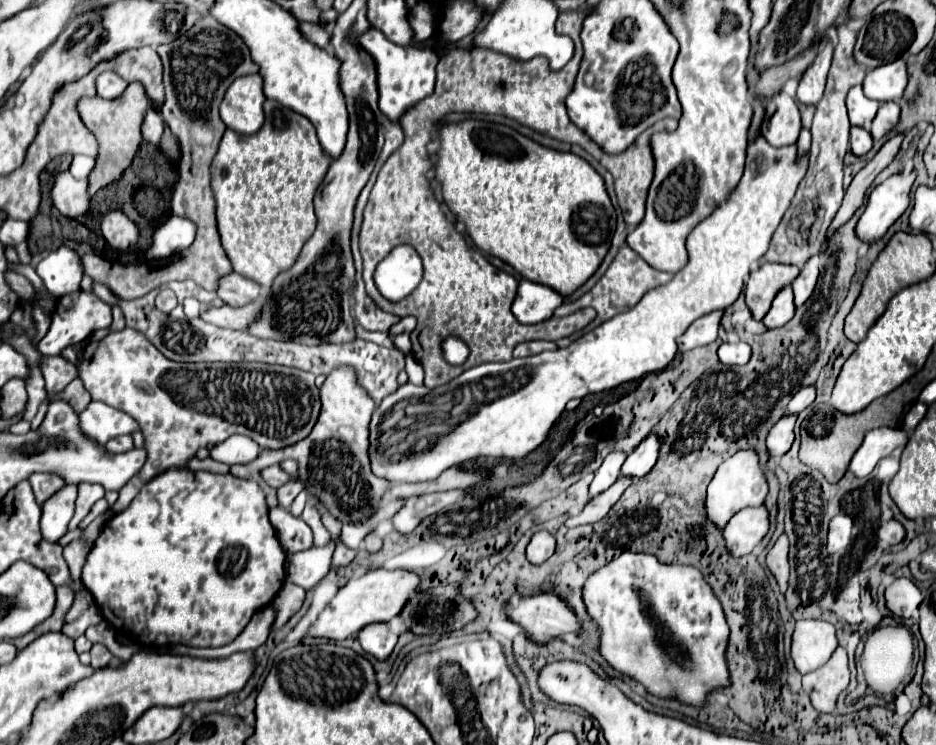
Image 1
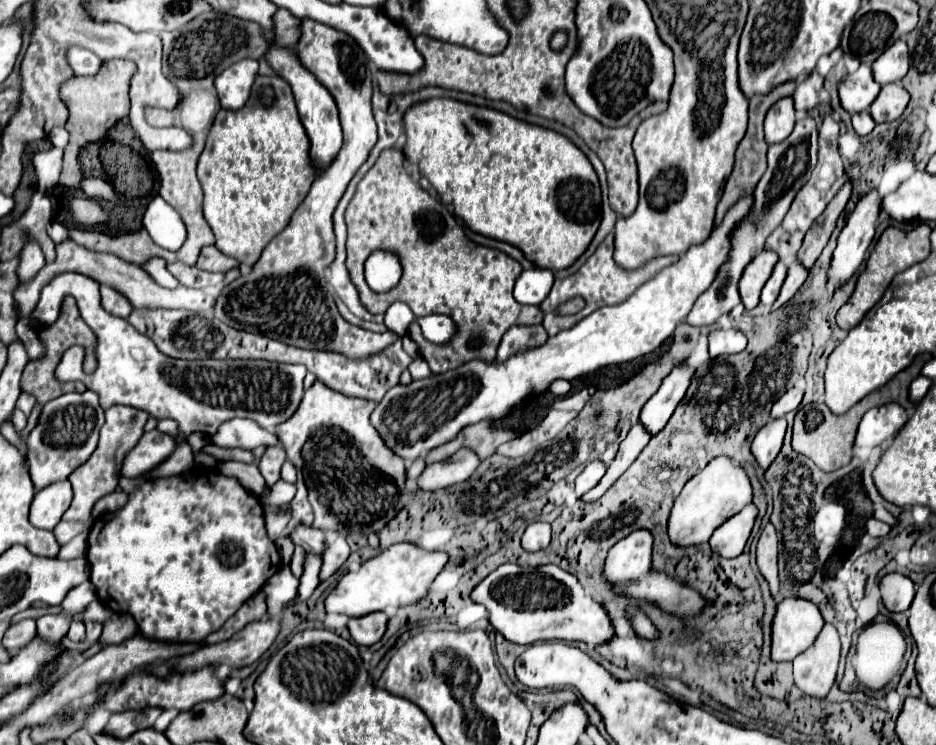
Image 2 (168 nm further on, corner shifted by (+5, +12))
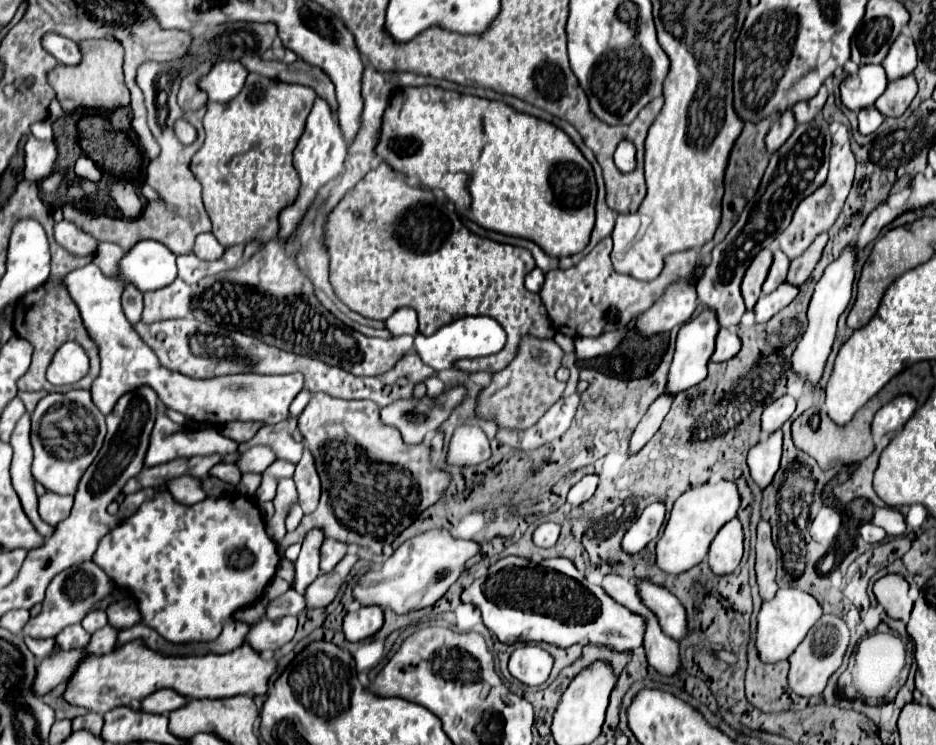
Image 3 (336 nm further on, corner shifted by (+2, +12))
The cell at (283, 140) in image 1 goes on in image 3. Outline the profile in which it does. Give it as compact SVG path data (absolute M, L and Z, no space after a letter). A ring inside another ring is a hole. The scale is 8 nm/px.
M249 74L245 88L229 104L209 102L203 116L205 142L191 158L191 172L203 186L203 204L213 224L213 236L227 248L233 244L247 244L257 238L263 244L277 236L279 212L293 204L299 190L299 176L293 168L293 150L305 130L305 120L313 108L317 94L309 86L285 84L265 78L261 74Z

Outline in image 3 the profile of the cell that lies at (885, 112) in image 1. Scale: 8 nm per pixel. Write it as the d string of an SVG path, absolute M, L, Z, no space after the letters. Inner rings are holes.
M909 74L889 82L887 90L881 94L881 100L877 100L875 106L883 116L901 116L909 108L915 94L917 94L917 82L915 76Z

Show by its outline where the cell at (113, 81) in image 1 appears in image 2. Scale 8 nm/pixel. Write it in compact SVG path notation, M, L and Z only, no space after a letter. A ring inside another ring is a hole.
M70 48L68 62L76 76L94 76L94 72L102 68L102 60L94 56L90 50L82 50L82 48Z

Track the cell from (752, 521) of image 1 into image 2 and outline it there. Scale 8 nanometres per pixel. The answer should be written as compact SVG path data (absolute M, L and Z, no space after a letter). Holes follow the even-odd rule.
M748 504L746 508L742 508L742 512L734 514L730 520L718 526L718 530L714 530L714 536L710 538L712 550L724 558L740 556L752 532L756 516L758 508L754 504Z

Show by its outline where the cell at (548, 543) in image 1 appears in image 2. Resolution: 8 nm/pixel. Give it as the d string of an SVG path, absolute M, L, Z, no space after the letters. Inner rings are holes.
M534 522L526 528L522 534L522 548L528 552L542 550L550 544L550 524L546 522Z

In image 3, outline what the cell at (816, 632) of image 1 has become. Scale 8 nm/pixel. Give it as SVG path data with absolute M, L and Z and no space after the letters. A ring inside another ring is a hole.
M779 588L775 598L769 602L763 602L761 610L757 614L755 648L759 652L759 658L767 664L787 660L789 654L799 646L799 642L805 638L805 634L819 620L821 614L823 614L823 610L811 594L807 594L799 588Z

